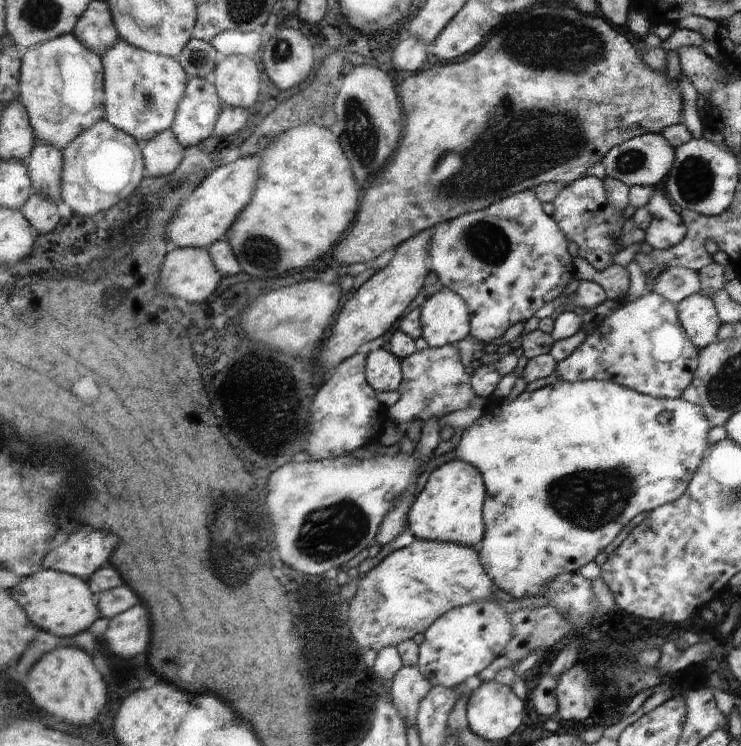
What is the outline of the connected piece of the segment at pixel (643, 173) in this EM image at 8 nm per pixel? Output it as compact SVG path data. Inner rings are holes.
M651 132L645 136L635 136L633 140L615 146L603 160L605 174L621 180L629 188L659 184L663 178L669 176L673 164L675 164L675 148L661 134L651 134Z

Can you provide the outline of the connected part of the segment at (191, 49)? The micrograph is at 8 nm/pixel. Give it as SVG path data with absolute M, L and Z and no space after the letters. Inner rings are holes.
M191 40L181 54L181 64L185 66L189 78L213 78L215 68L219 66L219 52L213 44L205 40Z

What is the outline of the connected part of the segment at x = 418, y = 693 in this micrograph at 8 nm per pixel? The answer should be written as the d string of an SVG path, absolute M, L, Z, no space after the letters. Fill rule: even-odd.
M403 666L391 682L393 702L399 708L403 720L417 726L419 704L433 690L433 682L421 672L419 666Z

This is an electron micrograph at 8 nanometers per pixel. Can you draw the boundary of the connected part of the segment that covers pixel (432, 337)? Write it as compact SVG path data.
M441 290L423 304L423 338L429 350L439 350L445 346L457 346L463 338L471 336L471 308L463 296L451 290Z

